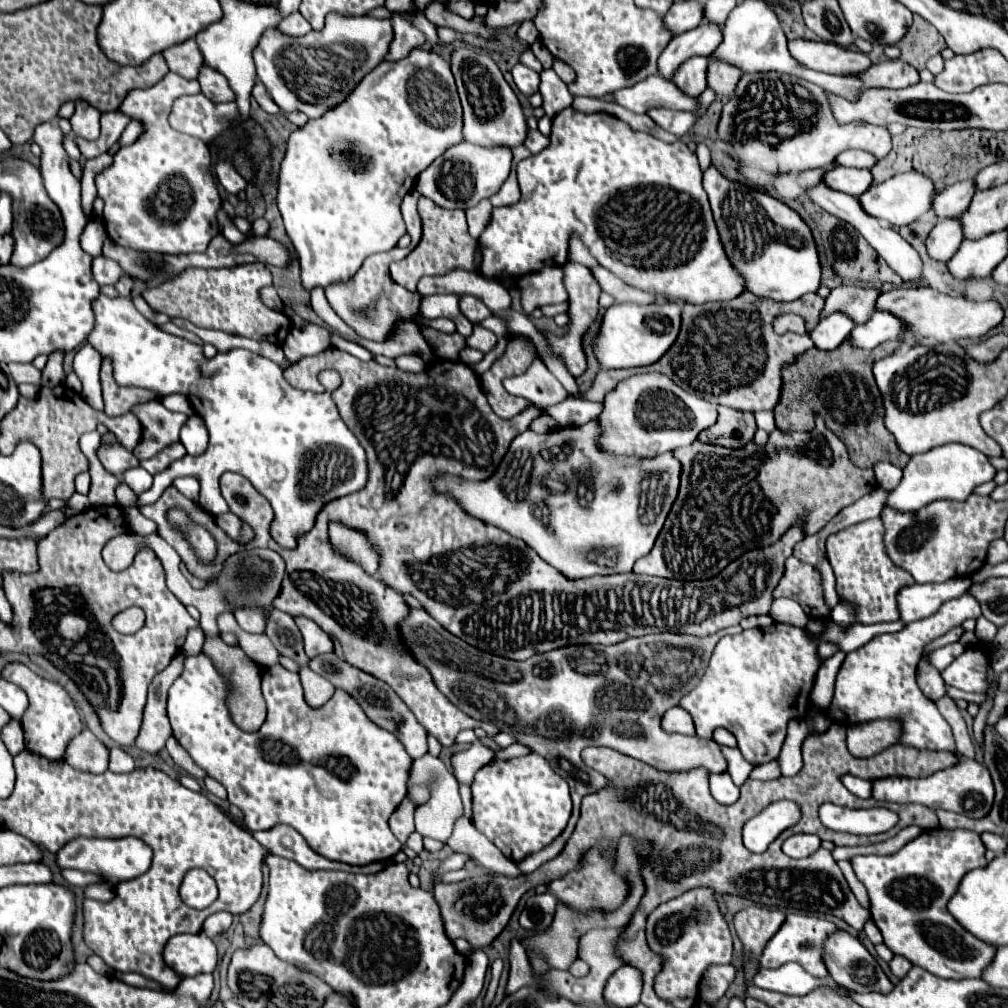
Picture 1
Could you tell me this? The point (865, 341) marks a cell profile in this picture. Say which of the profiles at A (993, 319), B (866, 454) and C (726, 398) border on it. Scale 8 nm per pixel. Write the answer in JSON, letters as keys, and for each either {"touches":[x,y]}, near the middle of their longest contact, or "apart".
{"A":{"touches":[895,317]},"B":{"touches":[859,348]},"C":{"touches":[866,320]}}

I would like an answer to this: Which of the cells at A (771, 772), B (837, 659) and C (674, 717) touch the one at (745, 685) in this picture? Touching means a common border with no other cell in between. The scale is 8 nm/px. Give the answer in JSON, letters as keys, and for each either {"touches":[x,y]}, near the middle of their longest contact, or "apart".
{"A":{"touches":[766,762]},"B":{"touches":[813,683]},"C":{"touches":[690,716]}}

